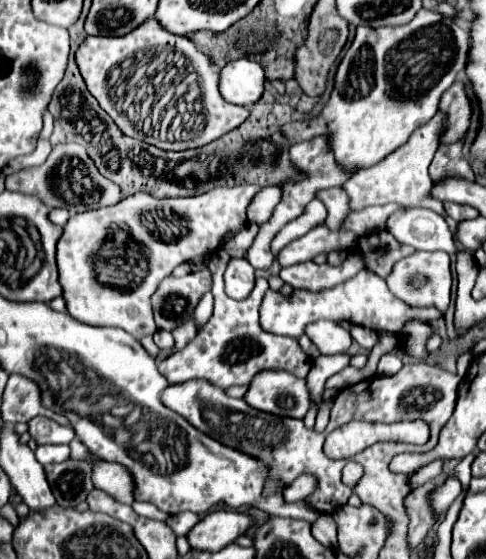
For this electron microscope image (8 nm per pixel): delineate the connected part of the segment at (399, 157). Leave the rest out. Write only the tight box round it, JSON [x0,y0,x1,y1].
[344,113,456,229]

